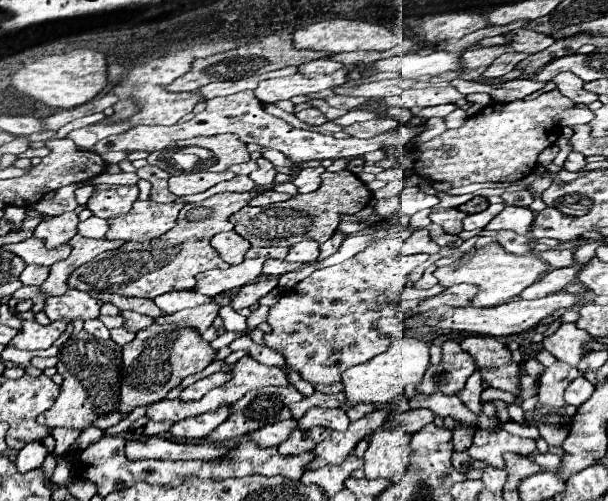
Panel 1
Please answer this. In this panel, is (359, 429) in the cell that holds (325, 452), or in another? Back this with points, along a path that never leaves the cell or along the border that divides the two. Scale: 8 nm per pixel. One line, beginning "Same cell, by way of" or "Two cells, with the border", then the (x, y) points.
Same cell, by way of (335, 451)

